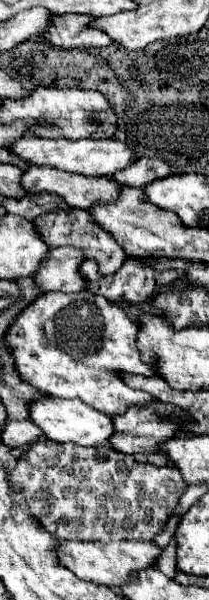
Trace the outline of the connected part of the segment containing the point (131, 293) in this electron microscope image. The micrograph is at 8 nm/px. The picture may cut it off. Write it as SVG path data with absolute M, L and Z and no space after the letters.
M128 257L124 261L124 265L112 273L112 275L102 275L98 271L98 265L96 261L92 259L86 259L80 267L80 273L82 277L88 281L88 287L90 293L96 293L96 295L104 295L106 299L110 301L130 301L130 303L142 303L144 299L150 299L154 297L162 285L168 285L170 281L174 279L182 279L184 277L184 271L156 271L154 267L150 267L146 261L142 261L140 257Z

